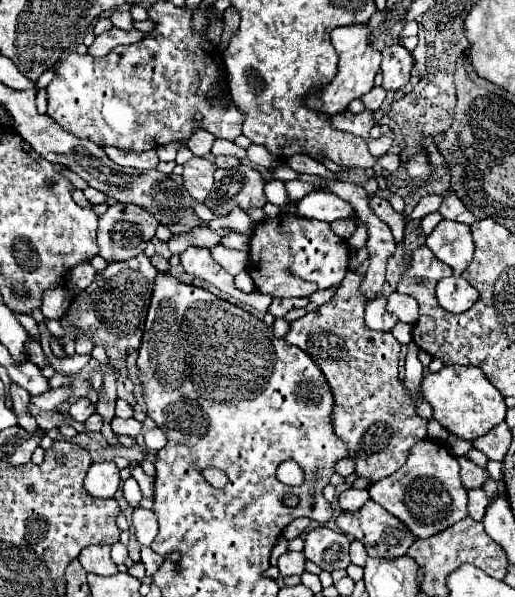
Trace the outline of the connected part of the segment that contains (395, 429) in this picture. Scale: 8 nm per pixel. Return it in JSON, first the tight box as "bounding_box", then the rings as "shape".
{"bounding_box":[284,273,428,483],"shape":[[[348,273],[328,303],[316,307],[314,311],[308,311],[304,317],[290,323],[290,331],[286,333],[284,339],[290,345],[304,349],[324,373],[334,397],[334,407],[332,407],[334,433],[348,447],[348,457],[354,461],[354,475],[368,479],[370,483],[376,483],[398,471],[408,459],[410,449],[418,441],[428,437],[426,435],[428,421],[416,415],[416,409],[412,407],[412,401],[402,387],[402,381],[398,379],[400,343],[394,339],[392,333],[372,331],[364,323],[366,299],[358,293],[360,283],[362,283],[362,275]]]}

